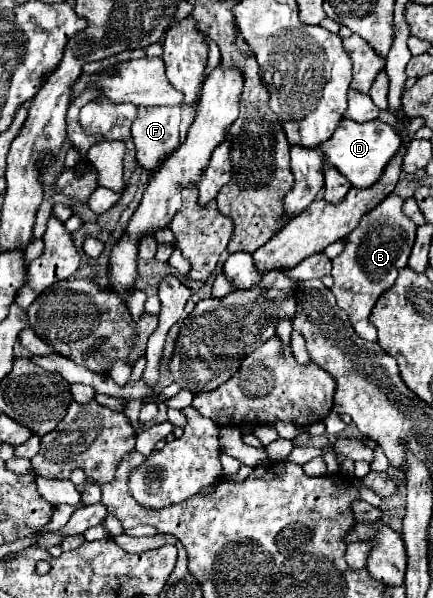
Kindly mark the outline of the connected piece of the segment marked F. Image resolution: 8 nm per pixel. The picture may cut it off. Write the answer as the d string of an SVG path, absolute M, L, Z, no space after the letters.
M138 107L132 123L136 159L148 171L180 145L180 107Z

